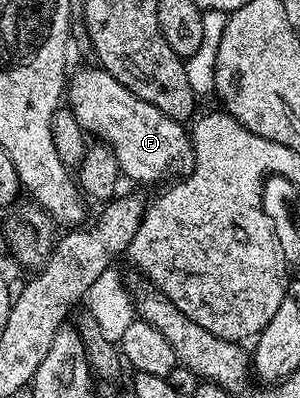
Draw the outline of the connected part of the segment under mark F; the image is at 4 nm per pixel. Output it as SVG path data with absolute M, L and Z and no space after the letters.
M93 68L78 69L75 73L73 70L68 77L68 108L83 130L99 133L118 161L119 170L134 181L158 181L170 168L185 174L191 168L194 150L183 122L173 121L152 103L132 95L106 69Z

